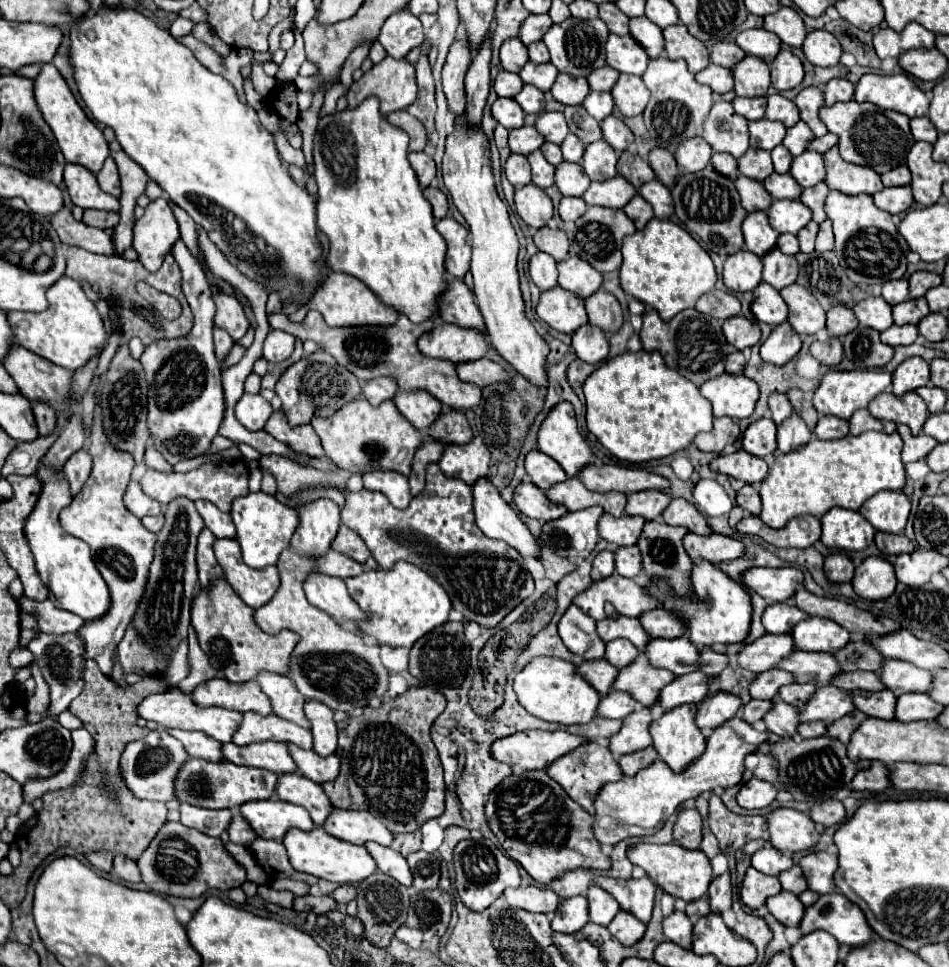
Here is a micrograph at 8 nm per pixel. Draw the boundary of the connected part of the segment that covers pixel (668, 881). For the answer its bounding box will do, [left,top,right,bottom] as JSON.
[627,843,711,903]

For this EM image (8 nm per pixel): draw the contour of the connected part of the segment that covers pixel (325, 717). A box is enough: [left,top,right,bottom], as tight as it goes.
[305,701,337,757]

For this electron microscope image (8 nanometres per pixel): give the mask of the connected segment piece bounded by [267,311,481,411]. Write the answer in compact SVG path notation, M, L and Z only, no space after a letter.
M309 311L303 323L291 323L285 313L267 313L267 321L271 329L281 329L287 331L301 341L313 339L315 343L321 345L323 351L331 353L339 365L347 367L353 375L357 375L361 381L371 381L377 377L395 377L401 391L427 391L431 393L437 401L443 405L457 409L457 411L467 411L475 409L481 401L481 389L471 383L463 383L457 377L455 365L449 361L439 361L439 359L429 359L423 357L417 349L417 339L433 329L431 321L425 321L421 325L413 325L407 321L407 317L399 315L397 323L393 327L347 327L347 329L335 329L329 327L319 311Z

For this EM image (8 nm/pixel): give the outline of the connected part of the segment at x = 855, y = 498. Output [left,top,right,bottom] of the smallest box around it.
[761,431,905,529]

